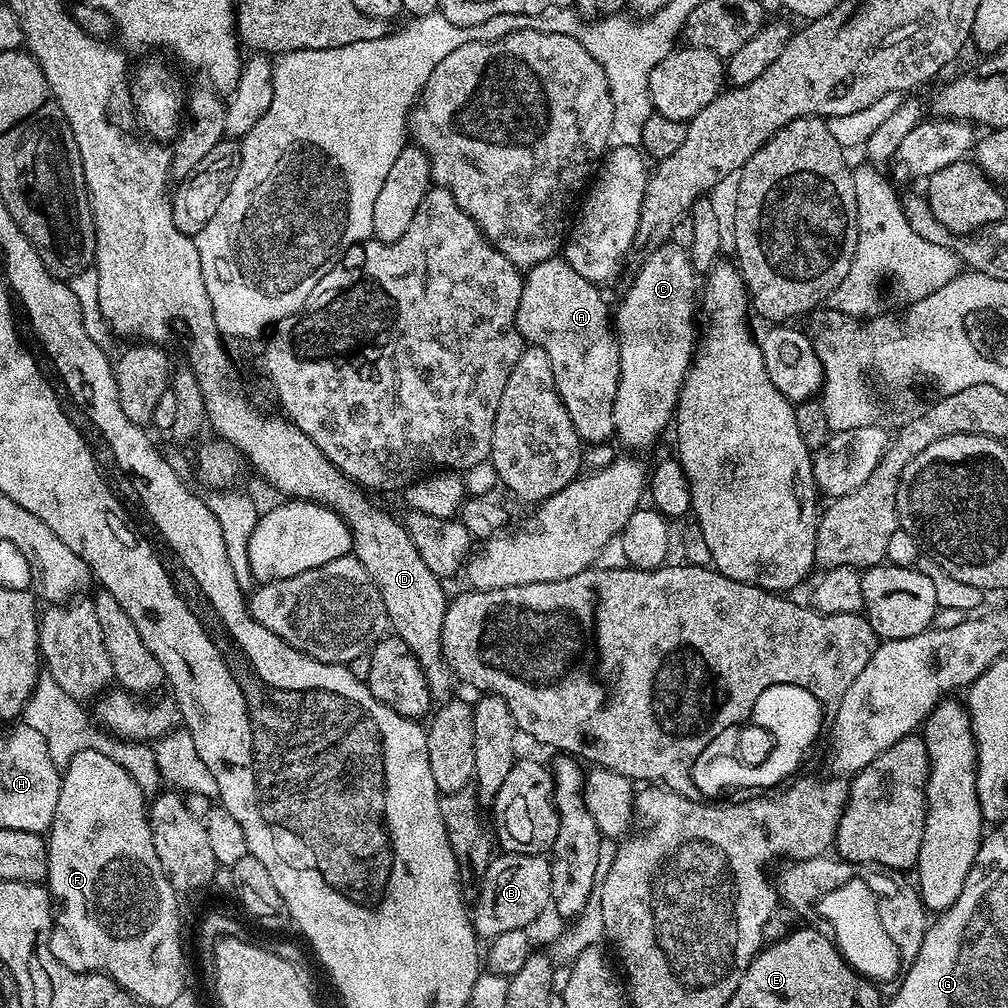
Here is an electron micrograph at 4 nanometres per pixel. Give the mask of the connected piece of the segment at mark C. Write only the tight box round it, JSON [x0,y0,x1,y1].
[614,244,698,450]

